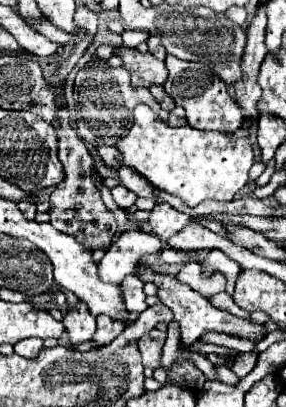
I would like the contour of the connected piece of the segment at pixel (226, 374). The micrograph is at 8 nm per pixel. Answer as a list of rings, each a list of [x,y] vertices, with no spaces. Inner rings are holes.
[[[225,366],[216,367],[216,375],[217,379],[225,384],[228,385],[237,385],[240,381],[240,378],[238,378],[230,369],[228,369]]]

